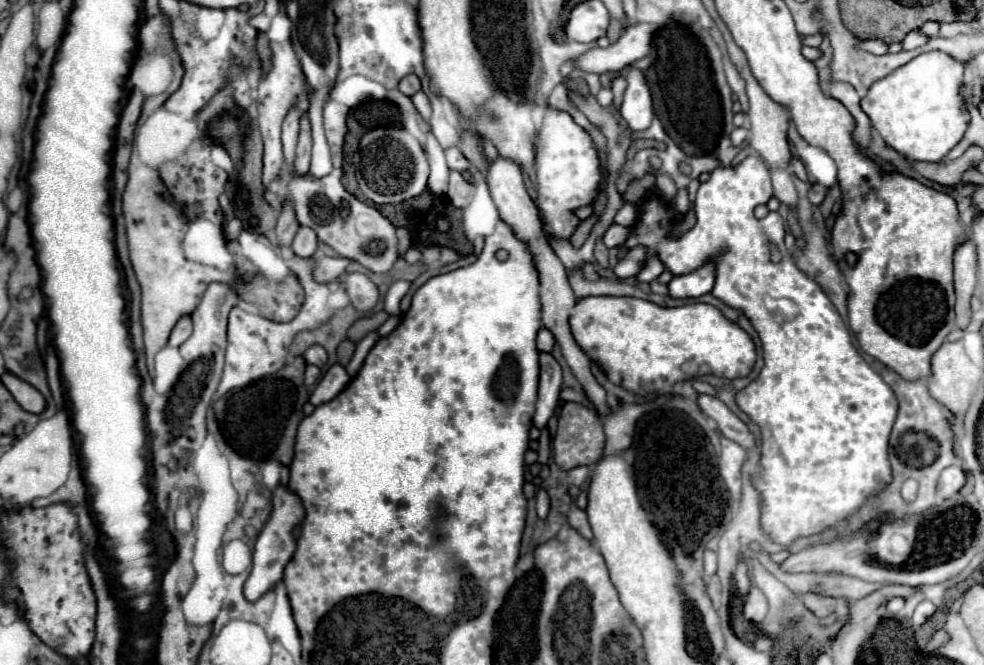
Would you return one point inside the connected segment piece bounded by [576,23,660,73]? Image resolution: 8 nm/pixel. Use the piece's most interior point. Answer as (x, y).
(636, 42)

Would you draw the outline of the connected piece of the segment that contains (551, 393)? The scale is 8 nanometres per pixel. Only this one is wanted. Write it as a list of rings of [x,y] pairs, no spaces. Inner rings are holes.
[[[540,353],[538,399],[536,399],[536,413],[534,413],[534,425],[538,429],[542,429],[552,417],[558,405],[560,389],[562,389],[562,369],[558,361],[550,353]]]

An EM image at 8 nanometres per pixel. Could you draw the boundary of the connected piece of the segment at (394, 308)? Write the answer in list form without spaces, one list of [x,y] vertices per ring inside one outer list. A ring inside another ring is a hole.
[[[396,281],[394,285],[390,286],[386,297],[384,297],[384,311],[392,316],[399,316],[402,311],[400,311],[400,301],[402,297],[408,293],[410,289],[410,281]]]

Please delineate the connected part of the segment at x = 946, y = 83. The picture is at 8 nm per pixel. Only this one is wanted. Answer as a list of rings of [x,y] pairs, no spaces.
[[[944,51],[922,53],[876,81],[862,99],[862,109],[882,139],[906,159],[942,161],[968,129],[968,109],[962,95],[964,71],[964,63]]]

